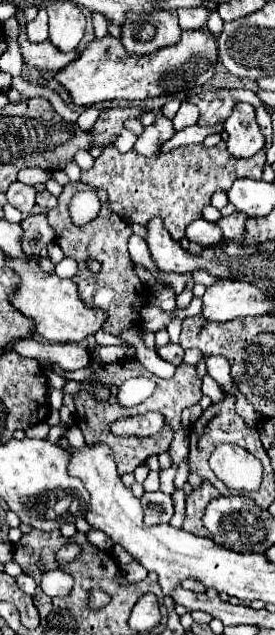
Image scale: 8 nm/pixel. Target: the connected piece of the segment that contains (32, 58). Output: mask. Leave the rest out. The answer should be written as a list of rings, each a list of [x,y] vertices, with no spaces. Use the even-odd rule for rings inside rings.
[[[19,35],[19,45],[21,45],[21,53],[23,59],[29,65],[41,67],[41,69],[63,69],[65,65],[69,65],[73,59],[77,59],[75,55],[79,53],[75,51],[57,51],[57,47],[53,47],[53,43],[43,41],[43,43],[31,43],[27,41],[25,35]]]

